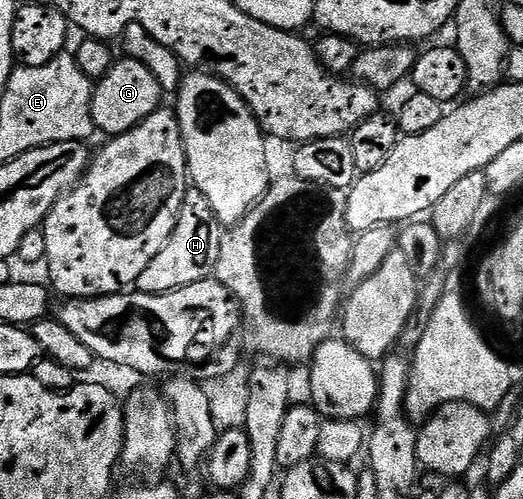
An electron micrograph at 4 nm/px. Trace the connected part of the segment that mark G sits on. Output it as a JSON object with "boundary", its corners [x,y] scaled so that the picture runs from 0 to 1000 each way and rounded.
{"boundary":[[[237,114],[231,120],[231,126],[229,120],[216,124],[210,146],[203,146],[203,154],[195,154],[176,178],[176,253],[185,265],[201,263],[201,273],[207,275],[220,275],[256,259],[310,214],[310,184],[294,146],[260,118]]]}

